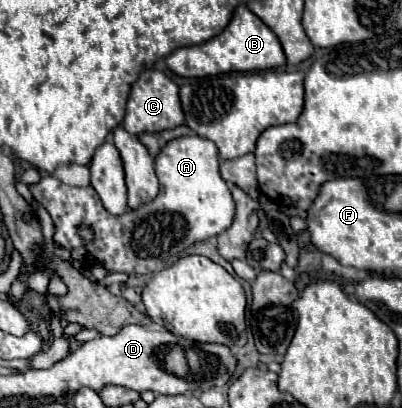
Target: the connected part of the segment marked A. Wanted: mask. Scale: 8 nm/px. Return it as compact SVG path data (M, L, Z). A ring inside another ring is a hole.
M185 135L171 139L155 157L155 171L159 177L159 195L123 215L111 215L93 187L71 187L53 175L43 175L29 191L49 211L55 221L55 241L65 249L85 245L89 261L101 263L109 273L155 273L163 259L181 253L195 241L225 231L235 215L235 201L227 183L219 173L219 153L213 141L199 135ZM87 223L95 231L95 241L85 243L77 235L77 225Z

